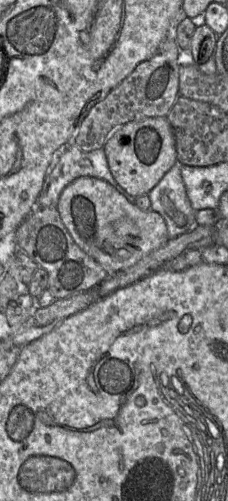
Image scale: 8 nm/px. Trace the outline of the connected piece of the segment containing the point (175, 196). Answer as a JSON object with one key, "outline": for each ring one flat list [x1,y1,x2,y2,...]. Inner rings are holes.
{"outline":[[177,161,148,193,151,209,165,220,170,239,185,234,197,226,196,211,187,197,181,175,181,166,182,164],[174,211,180,211,186,215,187,223,185,226,181,227,175,223,172,218]]}

